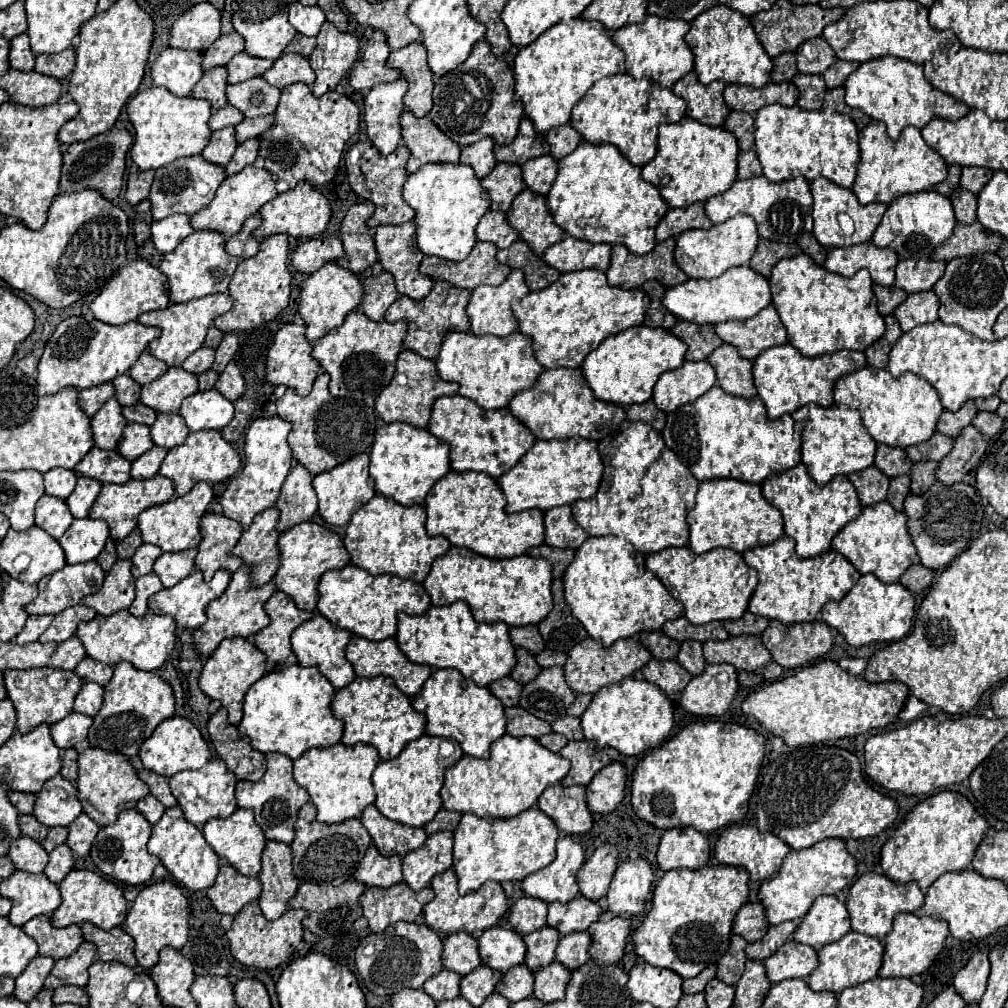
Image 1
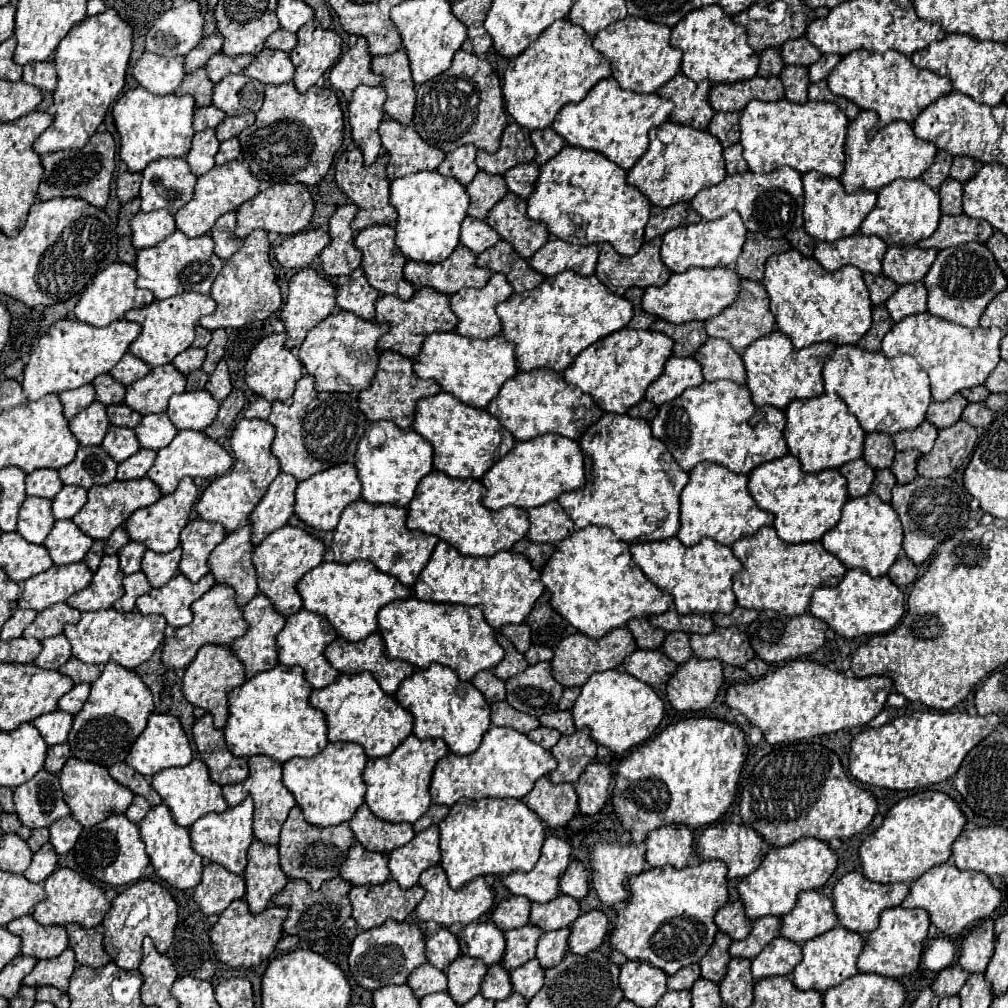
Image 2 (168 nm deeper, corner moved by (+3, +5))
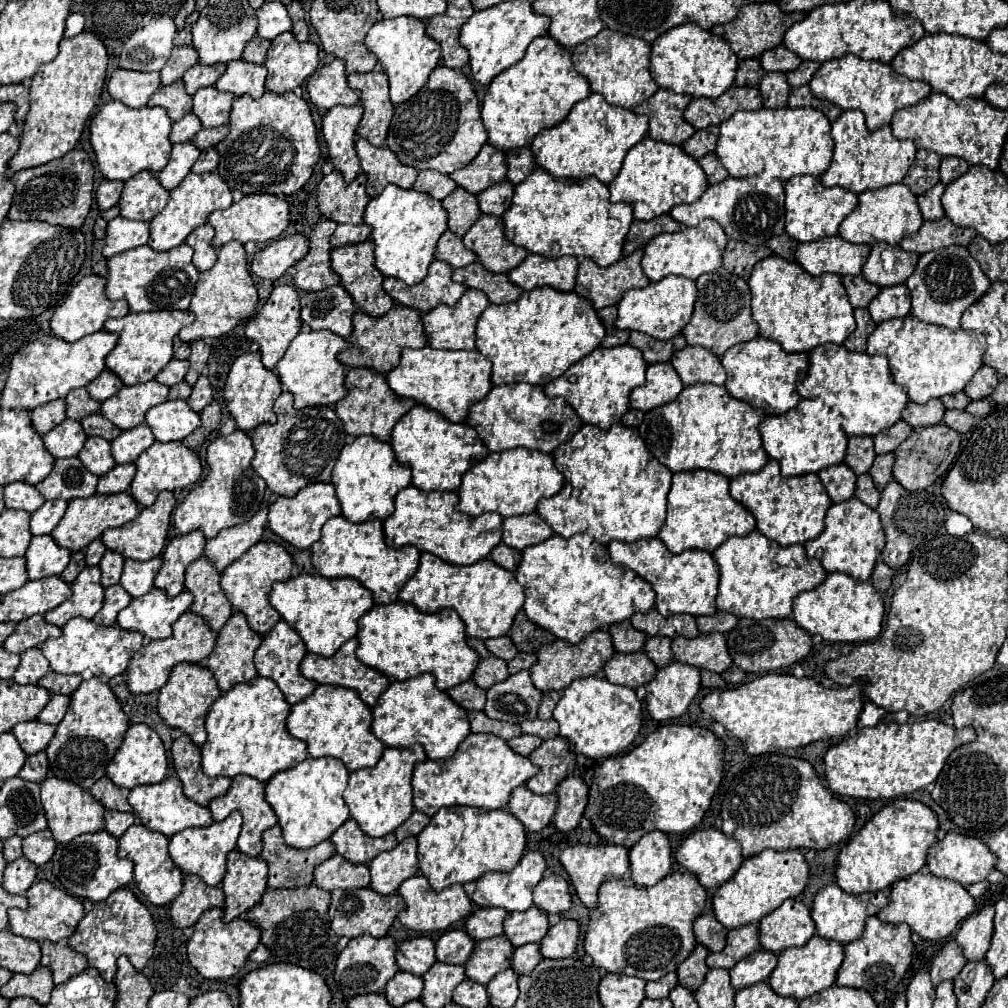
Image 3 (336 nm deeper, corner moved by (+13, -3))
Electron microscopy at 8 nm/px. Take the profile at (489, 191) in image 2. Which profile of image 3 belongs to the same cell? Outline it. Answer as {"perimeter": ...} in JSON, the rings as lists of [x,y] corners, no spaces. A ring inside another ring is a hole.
{"perimeter":[[[457,188],[443,200],[443,208],[449,212],[449,230],[463,236],[473,222],[481,216],[477,196],[465,188]]]}

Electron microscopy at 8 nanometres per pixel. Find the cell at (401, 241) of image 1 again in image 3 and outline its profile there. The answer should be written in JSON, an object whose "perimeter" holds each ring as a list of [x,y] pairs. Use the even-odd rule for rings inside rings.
{"perimeter":[[[371,240],[365,242],[357,242],[357,244],[347,244],[341,248],[333,248],[331,252],[331,268],[335,268],[335,272],[341,276],[341,284],[347,292],[351,292],[355,304],[359,306],[359,310],[371,314],[371,316],[381,316],[385,312],[389,312],[393,308],[393,298],[383,292],[383,274],[377,270],[375,266],[375,248]]]}

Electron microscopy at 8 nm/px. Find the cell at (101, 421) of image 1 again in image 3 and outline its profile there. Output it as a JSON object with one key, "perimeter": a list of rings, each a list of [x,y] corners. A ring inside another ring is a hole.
{"perimeter":[[[67,418],[57,428],[47,432],[43,436],[43,440],[45,440],[47,450],[55,458],[71,458],[71,456],[77,456],[83,450],[87,436],[83,432],[81,422]]]}

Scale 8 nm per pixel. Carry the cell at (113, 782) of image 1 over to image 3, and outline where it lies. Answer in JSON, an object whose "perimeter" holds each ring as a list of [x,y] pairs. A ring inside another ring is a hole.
{"perimeter":[[[57,776],[45,778],[41,784],[41,802],[49,820],[49,830],[53,832],[55,840],[61,844],[71,842],[73,838],[85,834],[85,832],[97,832],[105,828],[105,806],[95,800],[87,790],[83,790],[79,784],[61,780]]]}

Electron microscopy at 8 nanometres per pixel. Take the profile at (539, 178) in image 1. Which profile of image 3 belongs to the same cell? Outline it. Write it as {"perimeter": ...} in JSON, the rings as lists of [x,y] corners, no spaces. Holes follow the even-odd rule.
{"perimeter":[[[503,180],[503,182],[497,182],[497,184],[489,186],[485,192],[481,192],[477,196],[481,212],[501,216],[509,208],[513,192],[515,192],[515,186],[509,180]]]}

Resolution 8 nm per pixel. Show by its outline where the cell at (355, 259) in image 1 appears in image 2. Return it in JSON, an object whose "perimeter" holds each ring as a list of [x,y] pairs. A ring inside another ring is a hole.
{"perimeter":[[[345,204],[329,220],[331,242],[319,254],[321,272],[327,276],[349,276],[361,264],[361,252],[353,246],[351,222],[357,214],[355,204]]]}

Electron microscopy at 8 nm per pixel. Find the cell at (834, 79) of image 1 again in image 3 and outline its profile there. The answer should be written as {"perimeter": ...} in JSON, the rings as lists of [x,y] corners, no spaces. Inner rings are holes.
{"perimeter":[[[801,62],[801,66],[793,72],[787,74],[787,80],[793,88],[799,88],[799,86],[805,86],[809,84],[809,80],[813,78],[813,74],[819,70],[819,62]]]}

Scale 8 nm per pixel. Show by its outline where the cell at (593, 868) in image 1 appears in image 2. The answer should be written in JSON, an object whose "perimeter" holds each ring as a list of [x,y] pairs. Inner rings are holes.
{"perimeter":[[[573,860],[567,866],[565,874],[559,878],[559,890],[565,896],[571,896],[575,900],[583,900],[589,892],[589,872],[587,872],[587,868],[581,862]]]}

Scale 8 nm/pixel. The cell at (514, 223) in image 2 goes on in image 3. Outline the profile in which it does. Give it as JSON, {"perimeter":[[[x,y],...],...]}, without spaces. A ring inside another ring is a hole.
{"perimeter":[[[481,214],[479,220],[463,236],[463,242],[491,272],[507,274],[513,268],[517,268],[527,256],[525,248],[515,246],[505,238],[503,222],[497,216]]]}

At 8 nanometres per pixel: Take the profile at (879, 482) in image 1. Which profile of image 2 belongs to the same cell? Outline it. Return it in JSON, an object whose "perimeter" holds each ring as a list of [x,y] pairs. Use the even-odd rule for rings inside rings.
{"perimeter":[[[859,458],[859,460],[847,462],[839,468],[839,472],[847,478],[847,492],[851,498],[869,494],[873,478],[875,478],[875,470],[865,460]]]}

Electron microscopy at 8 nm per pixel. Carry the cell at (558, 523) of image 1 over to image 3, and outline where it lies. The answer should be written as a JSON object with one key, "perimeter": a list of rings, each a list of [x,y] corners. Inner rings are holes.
{"perimeter":[[[537,512],[503,520],[503,542],[511,548],[525,550],[551,536],[553,536],[551,526]]]}

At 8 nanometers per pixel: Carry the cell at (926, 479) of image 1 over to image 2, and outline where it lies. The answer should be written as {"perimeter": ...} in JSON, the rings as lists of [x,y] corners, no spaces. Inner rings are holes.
{"perimeter":[[[905,450],[905,452],[895,454],[891,472],[897,478],[897,484],[907,484],[909,480],[913,480],[917,476],[917,470],[915,470],[917,458],[919,458],[919,452],[915,452],[915,450]]]}

